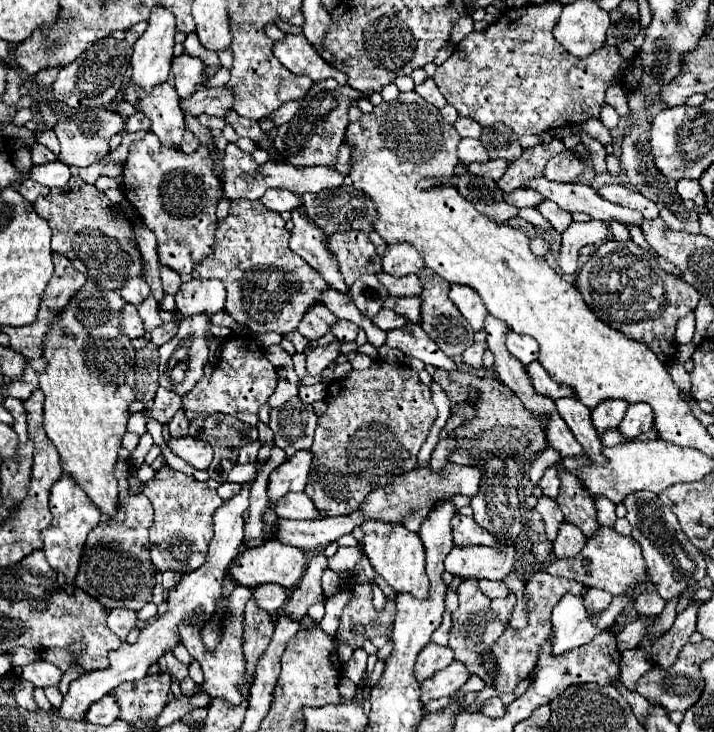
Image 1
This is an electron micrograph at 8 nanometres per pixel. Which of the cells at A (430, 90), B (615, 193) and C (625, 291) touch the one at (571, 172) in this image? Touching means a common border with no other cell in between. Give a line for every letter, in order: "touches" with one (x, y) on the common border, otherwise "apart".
A: apart
B: apart
C: apart

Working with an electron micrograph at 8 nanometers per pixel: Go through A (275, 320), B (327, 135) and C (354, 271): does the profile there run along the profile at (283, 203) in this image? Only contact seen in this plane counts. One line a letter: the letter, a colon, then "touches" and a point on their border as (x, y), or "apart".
A: touches (267, 207)
B: apart
C: apart

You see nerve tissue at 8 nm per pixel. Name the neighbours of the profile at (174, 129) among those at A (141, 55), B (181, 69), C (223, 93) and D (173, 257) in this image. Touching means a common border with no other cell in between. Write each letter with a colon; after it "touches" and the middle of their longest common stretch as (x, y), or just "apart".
A: touches (142, 90)
B: touches (176, 91)
C: touches (180, 106)
D: touches (160, 141)

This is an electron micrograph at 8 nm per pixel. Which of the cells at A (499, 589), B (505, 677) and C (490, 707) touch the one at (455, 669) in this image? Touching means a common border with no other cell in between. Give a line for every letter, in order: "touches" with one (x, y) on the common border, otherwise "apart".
A: apart
B: apart
C: apart

